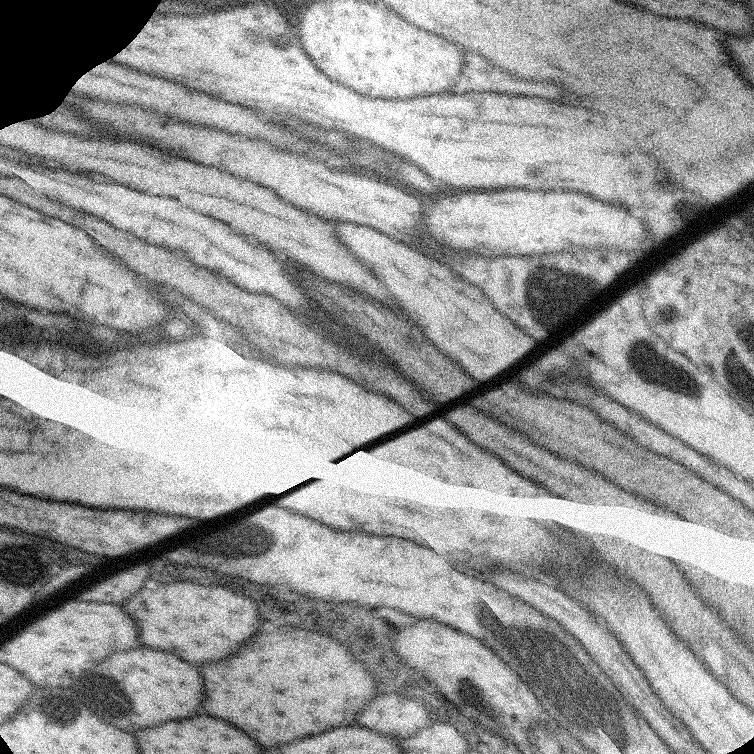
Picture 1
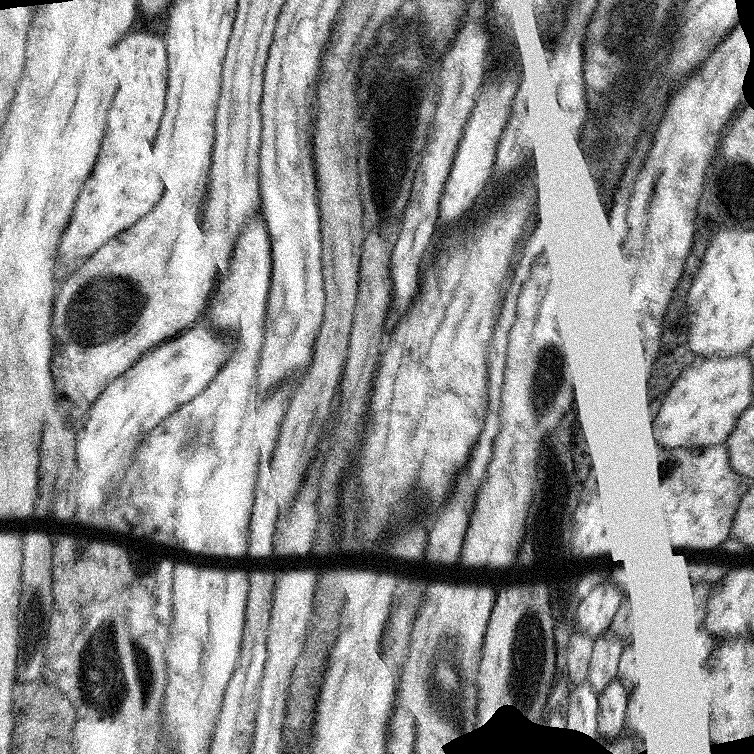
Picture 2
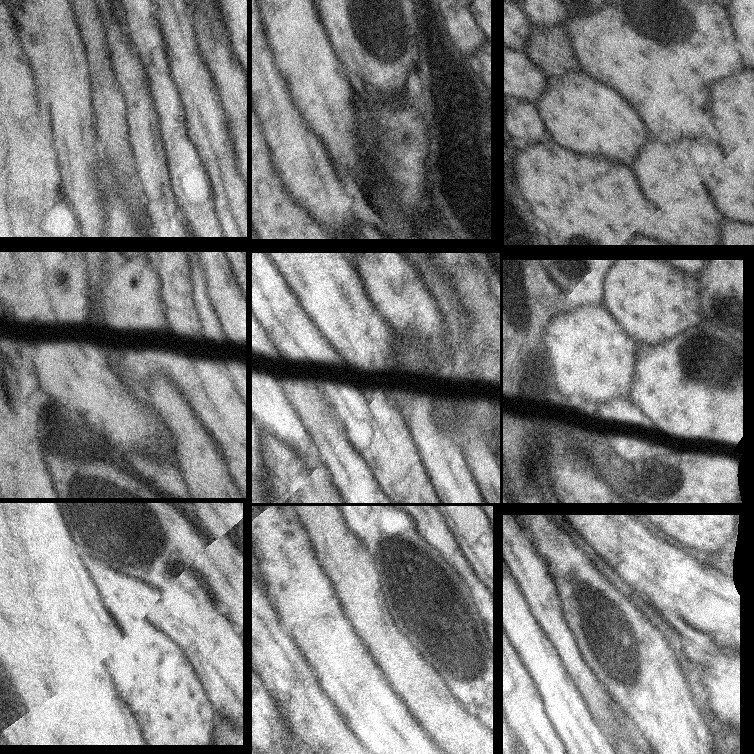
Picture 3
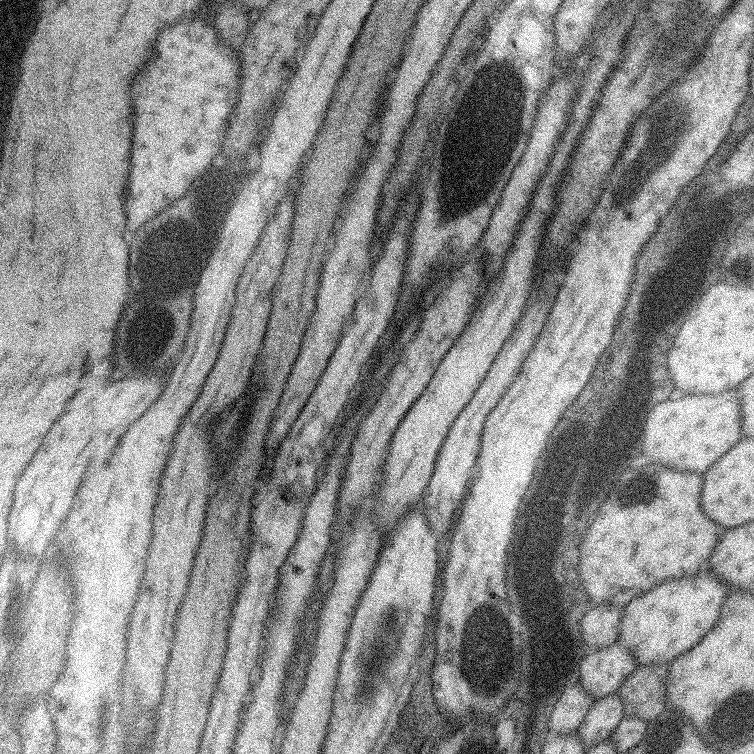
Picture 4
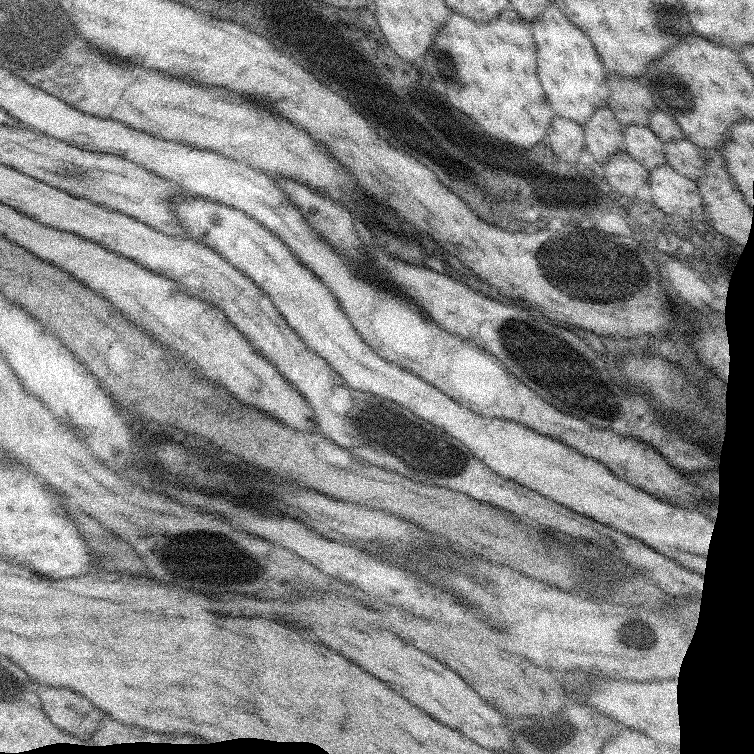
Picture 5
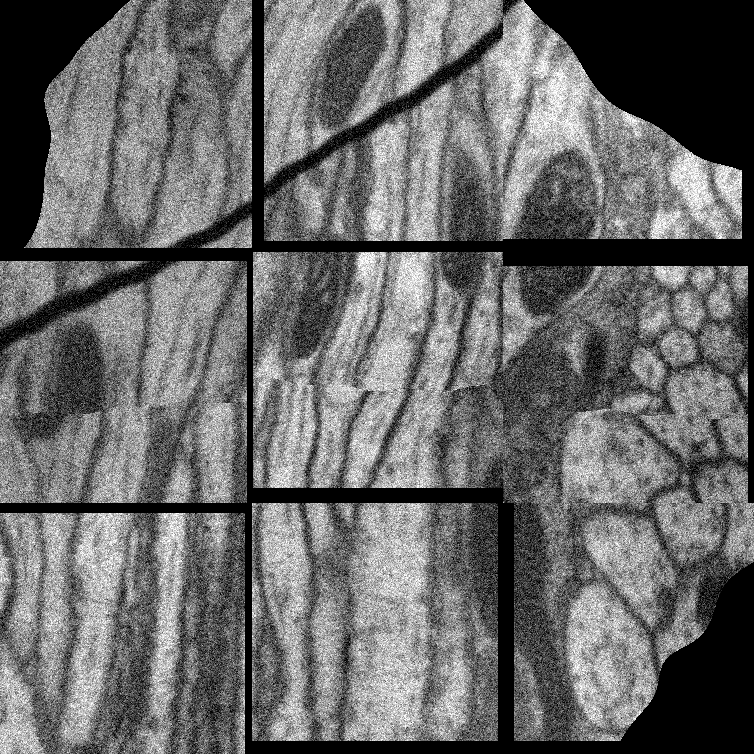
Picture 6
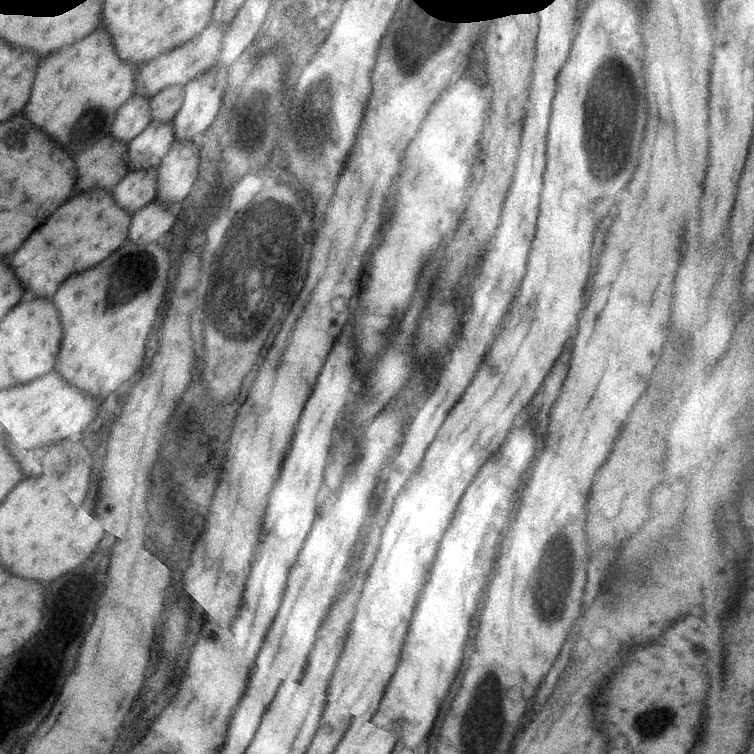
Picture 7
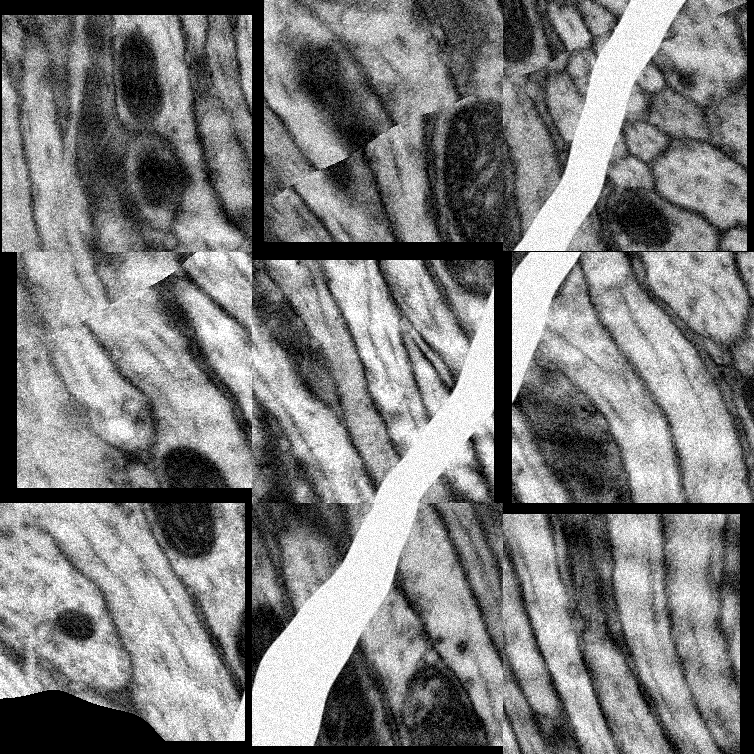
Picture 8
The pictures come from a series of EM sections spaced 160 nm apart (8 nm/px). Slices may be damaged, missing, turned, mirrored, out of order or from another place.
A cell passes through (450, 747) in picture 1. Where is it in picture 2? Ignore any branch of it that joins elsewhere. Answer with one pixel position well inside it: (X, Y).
(595, 614)

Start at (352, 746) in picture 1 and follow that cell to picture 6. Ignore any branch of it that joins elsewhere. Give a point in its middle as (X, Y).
(704, 397)

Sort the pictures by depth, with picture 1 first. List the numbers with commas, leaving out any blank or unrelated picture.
1, 2, 3, 4, 5, 6, 7, 8

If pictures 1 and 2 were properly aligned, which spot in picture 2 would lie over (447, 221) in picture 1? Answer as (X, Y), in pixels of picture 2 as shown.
(235, 328)

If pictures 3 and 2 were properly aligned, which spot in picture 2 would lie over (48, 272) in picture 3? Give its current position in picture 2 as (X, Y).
(131, 560)

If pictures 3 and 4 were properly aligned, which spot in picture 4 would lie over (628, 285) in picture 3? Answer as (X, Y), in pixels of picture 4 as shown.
(716, 505)

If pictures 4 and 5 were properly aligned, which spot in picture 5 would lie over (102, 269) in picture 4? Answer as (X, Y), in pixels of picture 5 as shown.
(119, 593)

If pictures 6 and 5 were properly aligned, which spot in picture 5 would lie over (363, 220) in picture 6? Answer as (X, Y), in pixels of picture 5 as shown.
(484, 457)

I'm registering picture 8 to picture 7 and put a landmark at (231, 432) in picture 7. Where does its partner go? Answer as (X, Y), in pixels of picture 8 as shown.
(572, 378)

